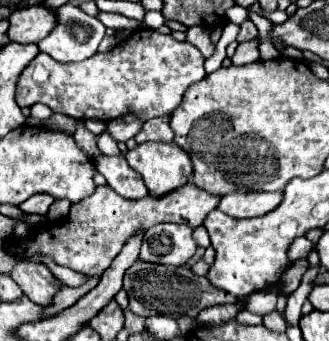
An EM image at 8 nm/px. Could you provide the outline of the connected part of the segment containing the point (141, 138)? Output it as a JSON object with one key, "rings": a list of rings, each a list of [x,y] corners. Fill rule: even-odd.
{"rings":[[[160,116],[160,118],[146,120],[140,134],[136,136],[136,142],[138,144],[144,144],[144,142],[172,142],[174,132],[172,132],[168,122],[170,122],[170,116]]]}

